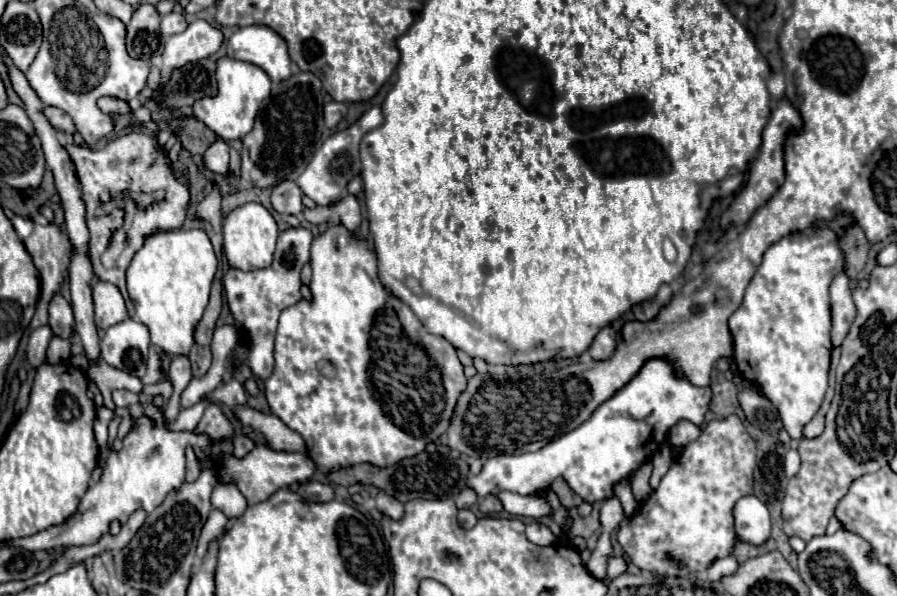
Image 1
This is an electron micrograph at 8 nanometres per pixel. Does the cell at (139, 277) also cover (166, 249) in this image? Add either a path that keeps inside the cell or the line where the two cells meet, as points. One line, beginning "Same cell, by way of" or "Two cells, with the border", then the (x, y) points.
Same cell, by way of (148, 277)

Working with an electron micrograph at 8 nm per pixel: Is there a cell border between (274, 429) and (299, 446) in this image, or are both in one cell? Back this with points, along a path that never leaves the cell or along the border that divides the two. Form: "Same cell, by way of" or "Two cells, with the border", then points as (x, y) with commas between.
Same cell, by way of (287, 435)

